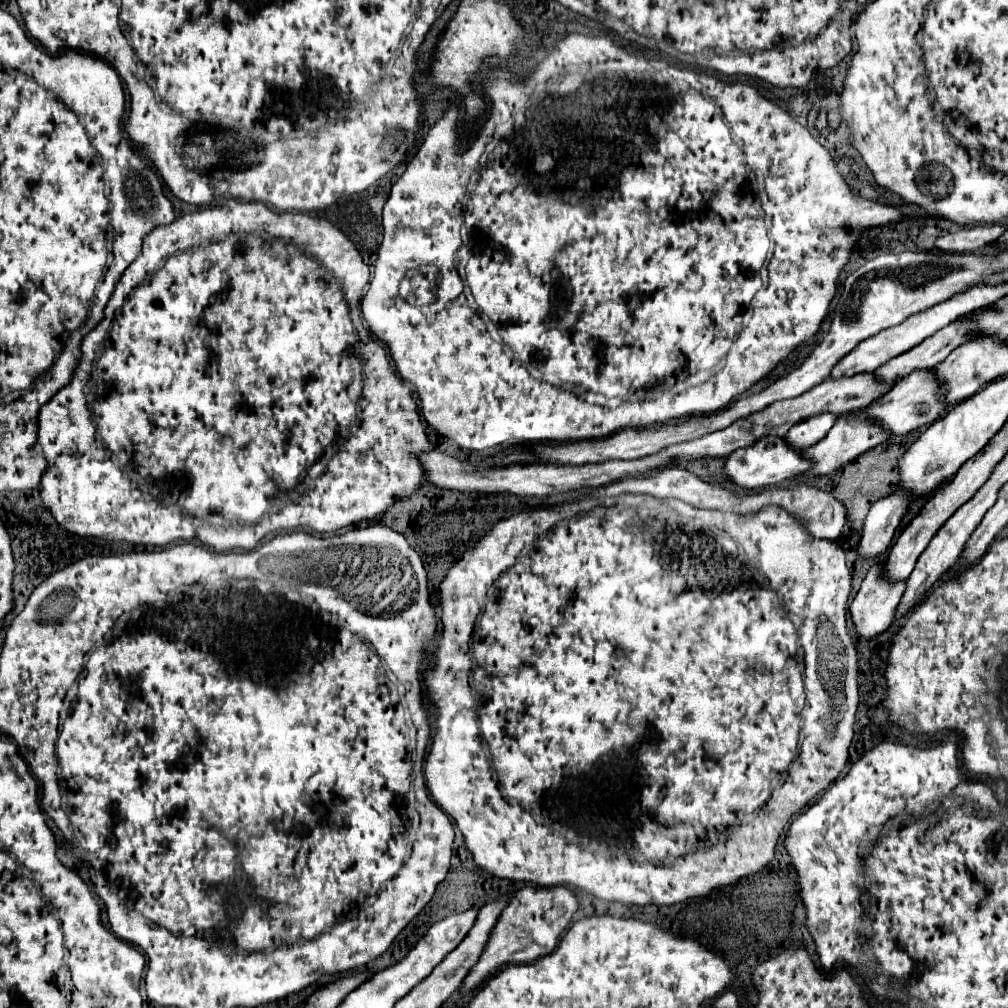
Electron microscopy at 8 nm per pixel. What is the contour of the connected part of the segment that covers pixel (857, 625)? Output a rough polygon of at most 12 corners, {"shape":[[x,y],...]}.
{"shape":[[870,568],[850,604],[856,634],[886,632],[904,584],[884,584]]}

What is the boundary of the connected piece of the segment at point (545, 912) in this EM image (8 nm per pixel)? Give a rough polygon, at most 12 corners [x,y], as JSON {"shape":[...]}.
{"shape":[[524,886],[460,994],[550,954],[576,910],[566,886]]}

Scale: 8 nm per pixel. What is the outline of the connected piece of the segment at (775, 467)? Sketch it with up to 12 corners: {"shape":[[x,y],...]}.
{"shape":[[782,438],[738,448],[722,474],[760,490],[794,478],[808,464]]}

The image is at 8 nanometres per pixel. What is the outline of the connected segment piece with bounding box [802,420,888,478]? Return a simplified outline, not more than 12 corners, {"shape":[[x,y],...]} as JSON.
{"shape":[[836,420],[820,444],[802,458],[818,478],[854,462],[888,432],[856,420]]}

